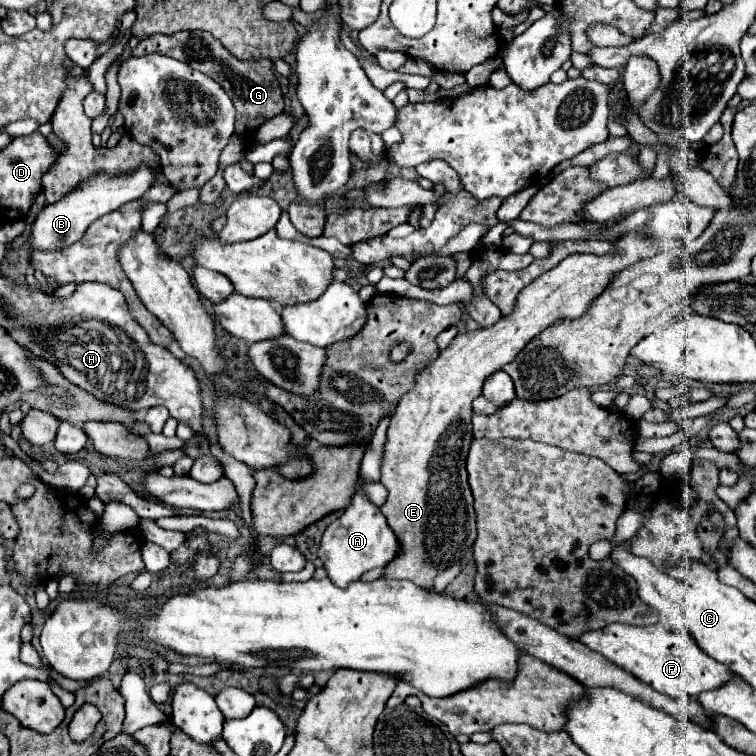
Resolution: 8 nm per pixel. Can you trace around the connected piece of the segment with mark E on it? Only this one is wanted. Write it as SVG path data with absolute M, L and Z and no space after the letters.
M628 234L616 242L618 254L570 254L560 264L532 280L516 300L510 316L490 328L458 334L440 356L418 374L416 386L406 392L392 416L382 458L380 482L388 490L380 512L400 542L394 560L384 566L382 578L408 578L416 586L434 590L434 578L468 554L476 540L476 516L466 474L466 456L472 444L472 400L480 396L484 380L512 362L514 356L558 318L584 316L622 268L650 258L660 250L656 240Z

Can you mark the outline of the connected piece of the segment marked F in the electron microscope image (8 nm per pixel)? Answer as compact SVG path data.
M608 624L598 632L586 632L578 642L584 642L590 650L602 654L606 660L622 668L624 672L638 678L642 684L648 684L660 694L680 698L688 694L696 698L704 690L714 690L730 680L732 672L724 664L712 660L704 654L688 632L666 632L662 624L654 626L626 626L626 624Z

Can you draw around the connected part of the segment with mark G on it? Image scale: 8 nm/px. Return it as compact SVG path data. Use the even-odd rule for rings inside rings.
M176 32L172 36L164 36L164 34L154 34L146 40L140 40L138 46L132 50L134 56L146 56L146 54L164 54L164 56L172 56L200 72L204 72L206 76L212 76L216 82L222 84L222 88L228 92L228 96L234 102L236 108L236 132L242 136L242 140L246 142L246 148L252 148L252 144L248 142L248 136L254 134L254 130L278 116L284 110L284 98L280 92L280 84L276 80L276 74L272 70L272 62L270 60L238 60L236 56L232 56L210 32Z

